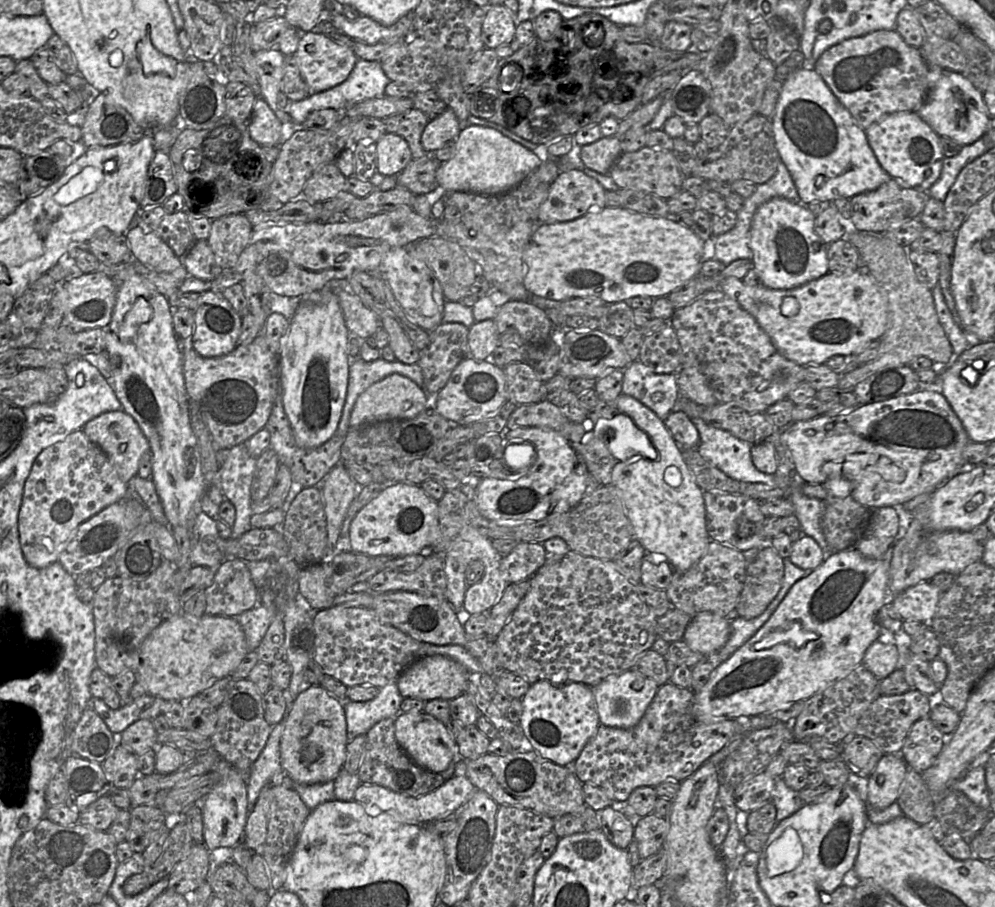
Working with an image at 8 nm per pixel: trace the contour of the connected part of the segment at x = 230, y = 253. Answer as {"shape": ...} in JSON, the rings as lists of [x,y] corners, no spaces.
{"shape":[[[230,214],[212,220],[206,240],[224,271],[233,269],[251,233],[252,225],[244,214]]]}

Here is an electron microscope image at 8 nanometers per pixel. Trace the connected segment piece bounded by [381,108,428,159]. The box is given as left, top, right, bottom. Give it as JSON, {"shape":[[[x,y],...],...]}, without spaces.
{"shape":[[[411,108],[403,113],[381,120],[387,133],[397,134],[406,140],[413,159],[421,158],[427,154],[421,144],[421,135],[428,124],[428,119],[424,112]]]}

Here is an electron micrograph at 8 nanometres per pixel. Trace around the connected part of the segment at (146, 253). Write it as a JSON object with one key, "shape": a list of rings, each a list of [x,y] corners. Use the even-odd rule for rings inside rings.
{"shape":[[[134,227],[126,232],[126,239],[133,259],[157,272],[173,272],[184,267],[182,258],[175,255],[173,250],[154,232],[145,227]]]}

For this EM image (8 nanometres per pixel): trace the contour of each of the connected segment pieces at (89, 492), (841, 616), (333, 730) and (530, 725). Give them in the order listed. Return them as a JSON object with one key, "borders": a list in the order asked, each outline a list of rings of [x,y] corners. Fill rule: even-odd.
{"borders":[[[[82,430],[45,448],[34,461],[24,483],[18,513],[18,535],[25,560],[35,568],[44,568],[58,561],[80,524],[104,508],[128,498],[129,485],[123,482],[107,455]]],[[[892,546],[888,549],[883,559],[866,558],[855,548],[826,554],[823,563],[819,567],[812,570],[804,578],[798,580],[790,588],[775,612],[751,639],[738,648],[728,660],[719,664],[711,673],[709,680],[702,689],[694,692],[695,697],[692,712],[695,718],[704,723],[715,723],[724,720],[734,720],[739,717],[753,717],[770,710],[778,710],[798,701],[805,701],[816,693],[822,692],[836,681],[846,677],[857,666],[861,665],[867,648],[880,636],[880,626],[875,621],[875,617],[890,598],[889,570],[891,556]]],[[[321,685],[310,686],[295,699],[281,738],[281,764],[287,776],[301,784],[333,781],[346,758],[347,724],[342,700],[332,696]]],[[[540,680],[531,684],[521,700],[523,713],[519,725],[533,750],[561,766],[570,766],[575,762],[601,725],[593,688],[587,684],[554,684]]]]}

